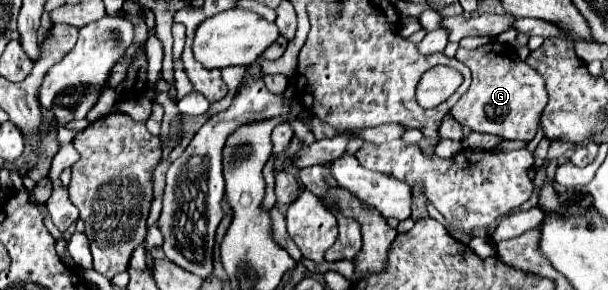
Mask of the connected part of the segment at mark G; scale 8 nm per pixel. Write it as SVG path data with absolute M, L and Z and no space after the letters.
M490 42L476 50L458 48L456 60L464 62L472 70L470 90L454 104L450 114L474 132L486 132L504 140L530 142L540 126L540 114L548 102L544 78L530 68L510 44Z

